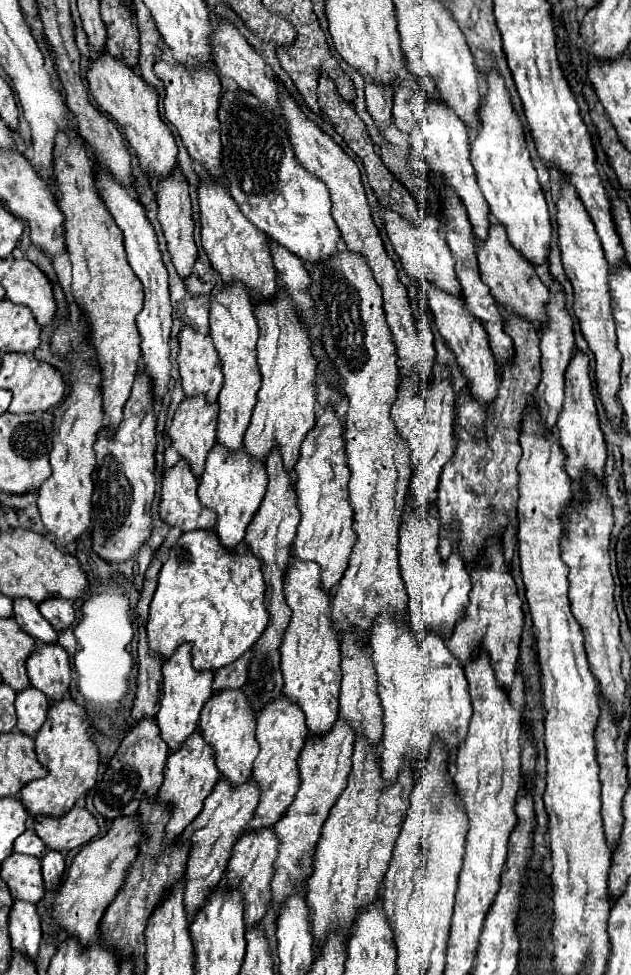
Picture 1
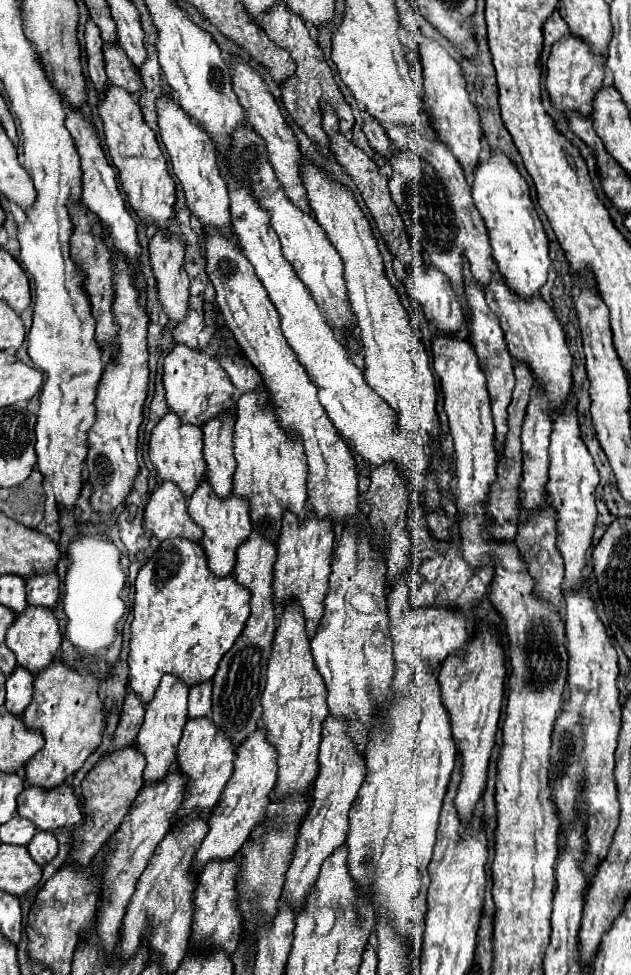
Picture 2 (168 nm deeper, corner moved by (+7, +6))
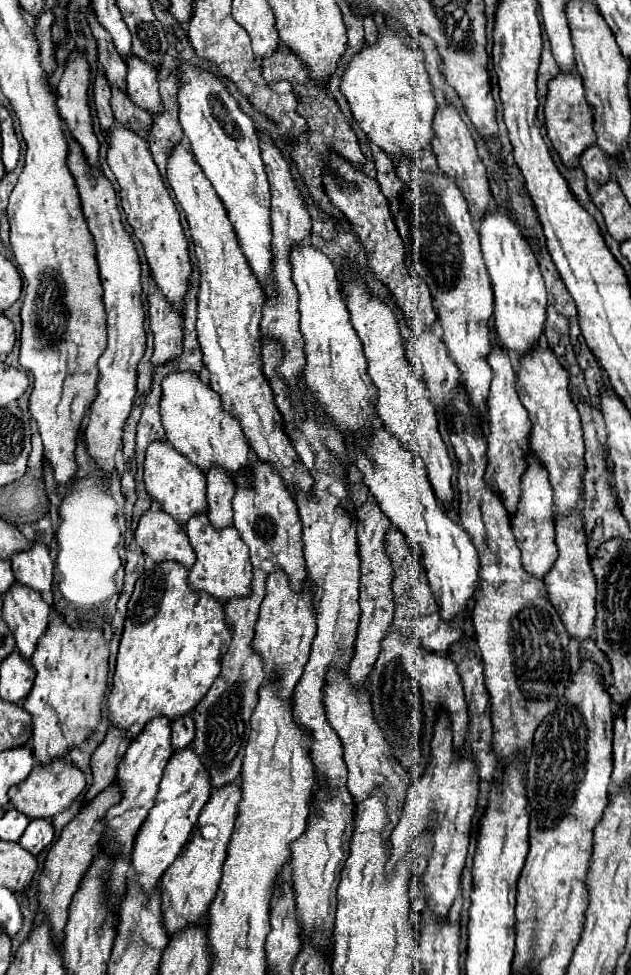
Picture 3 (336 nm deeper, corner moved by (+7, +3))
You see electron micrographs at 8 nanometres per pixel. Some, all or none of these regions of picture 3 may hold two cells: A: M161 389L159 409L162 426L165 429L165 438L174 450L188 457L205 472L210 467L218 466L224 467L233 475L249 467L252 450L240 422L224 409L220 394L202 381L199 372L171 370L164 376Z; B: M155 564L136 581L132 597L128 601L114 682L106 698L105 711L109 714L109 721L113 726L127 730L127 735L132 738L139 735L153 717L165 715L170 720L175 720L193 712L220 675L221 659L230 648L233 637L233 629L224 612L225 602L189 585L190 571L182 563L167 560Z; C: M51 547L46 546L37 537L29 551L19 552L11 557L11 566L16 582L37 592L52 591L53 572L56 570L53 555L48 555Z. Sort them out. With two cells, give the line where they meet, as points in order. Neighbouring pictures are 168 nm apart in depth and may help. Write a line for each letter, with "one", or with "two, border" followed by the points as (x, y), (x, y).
A: one
B: one
C: one

